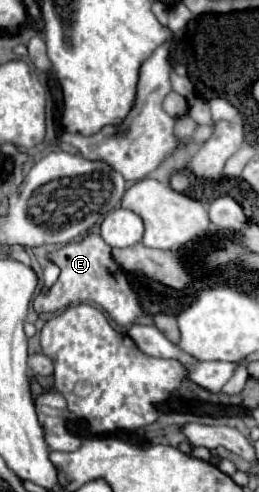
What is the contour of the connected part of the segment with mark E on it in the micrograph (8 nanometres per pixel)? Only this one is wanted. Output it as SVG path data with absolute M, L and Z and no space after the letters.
M88 234L80 242L70 242L54 252L48 252L46 258L60 268L60 276L50 286L48 294L44 292L36 294L36 298L32 300L34 310L36 312L58 312L72 304L88 302L88 304L96 304L102 310L106 310L108 316L120 326L134 324L136 318L142 314L142 306L140 306L138 294L132 290L128 278L124 276L124 270L114 262L110 252L112 252L110 246L98 234Z

